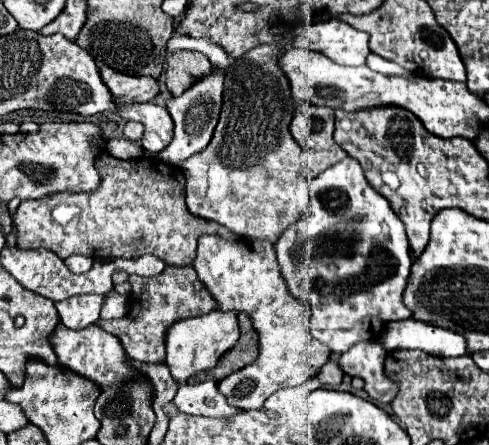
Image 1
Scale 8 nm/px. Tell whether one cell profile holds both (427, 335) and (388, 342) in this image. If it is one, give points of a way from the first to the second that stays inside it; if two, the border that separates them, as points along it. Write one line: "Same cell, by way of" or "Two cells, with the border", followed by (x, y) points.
Same cell, by way of (407, 335)

